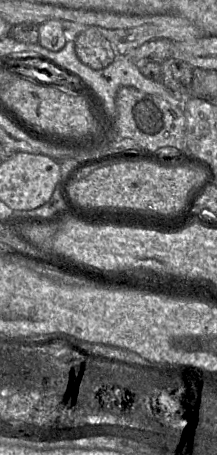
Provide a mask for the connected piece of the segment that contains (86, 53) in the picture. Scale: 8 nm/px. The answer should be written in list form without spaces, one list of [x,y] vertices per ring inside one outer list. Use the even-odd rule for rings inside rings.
[[[86,29],[75,39],[78,58],[93,69],[103,69],[118,56],[111,43],[97,30]]]

